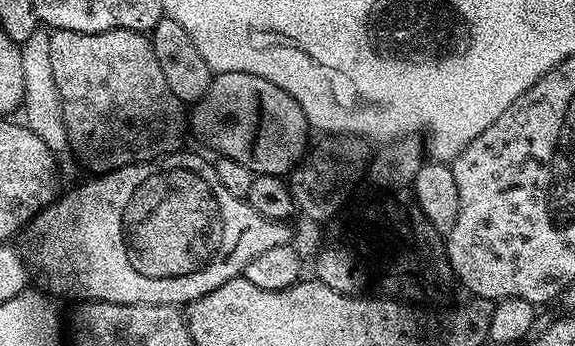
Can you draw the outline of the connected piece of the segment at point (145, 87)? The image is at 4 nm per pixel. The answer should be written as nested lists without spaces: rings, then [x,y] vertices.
[[[114,28],[104,32],[74,32],[73,30],[55,30],[51,32],[49,42],[49,54],[53,58],[53,78],[57,78],[57,90],[61,98],[61,110],[65,118],[65,130],[67,131],[67,141],[71,143],[74,155],[80,156],[95,174],[111,172],[115,168],[124,168],[127,164],[138,164],[159,157],[164,154],[171,154],[180,147],[179,139],[183,136],[183,124],[185,128],[184,105],[175,97],[173,90],[169,90],[169,85],[165,82],[165,74],[161,74],[161,66],[157,62],[157,54],[153,54],[150,35],[125,30],[124,28]]]

